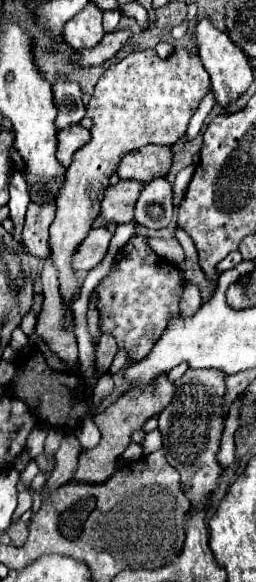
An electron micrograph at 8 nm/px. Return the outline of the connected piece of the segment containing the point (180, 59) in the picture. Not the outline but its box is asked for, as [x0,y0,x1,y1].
[50,48,210,300]

